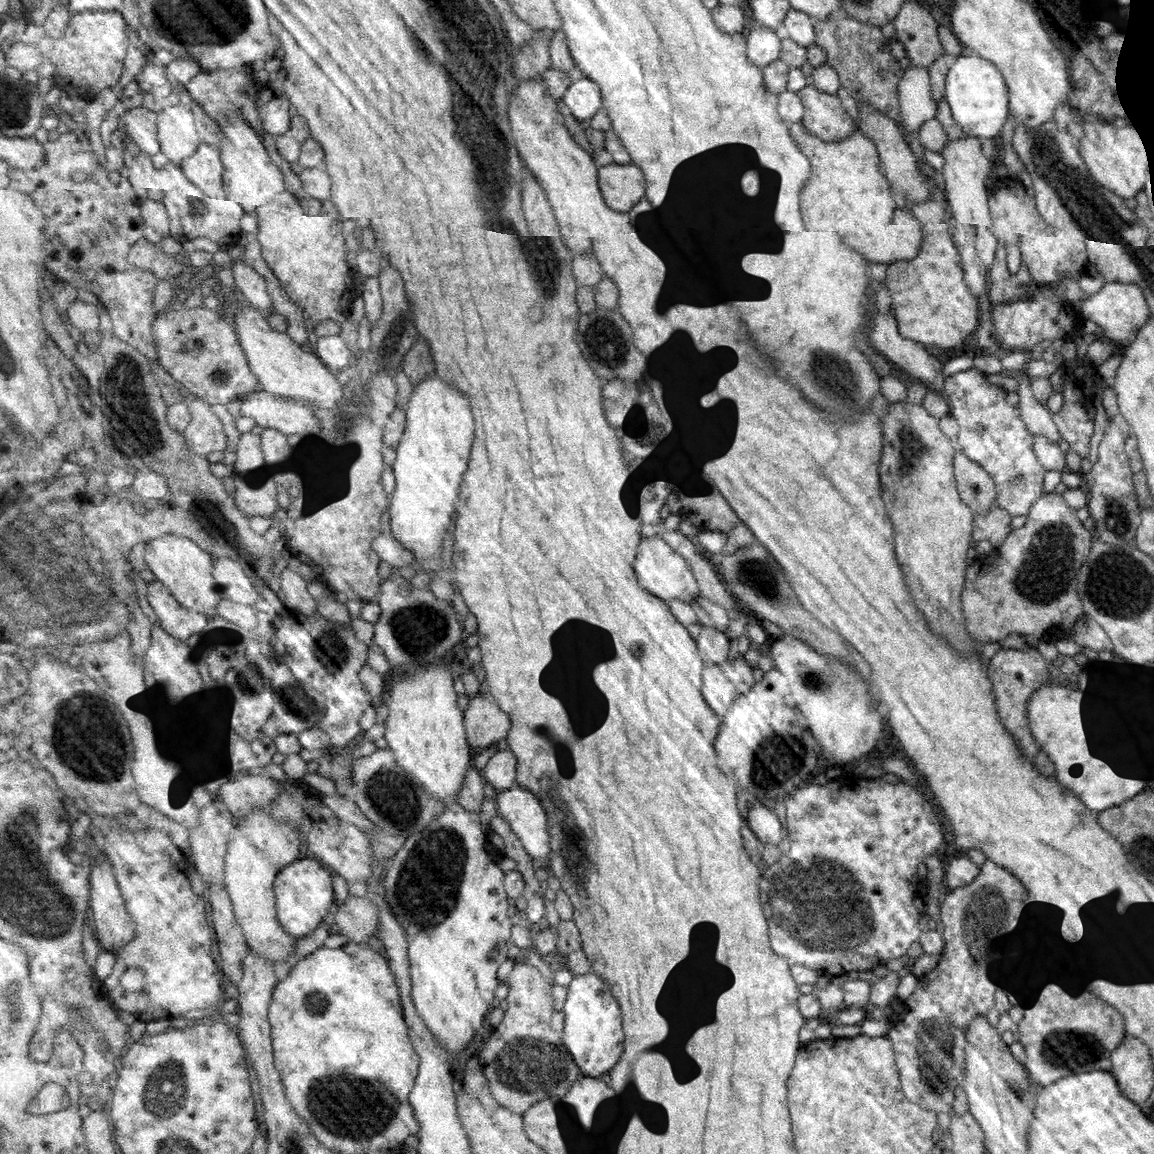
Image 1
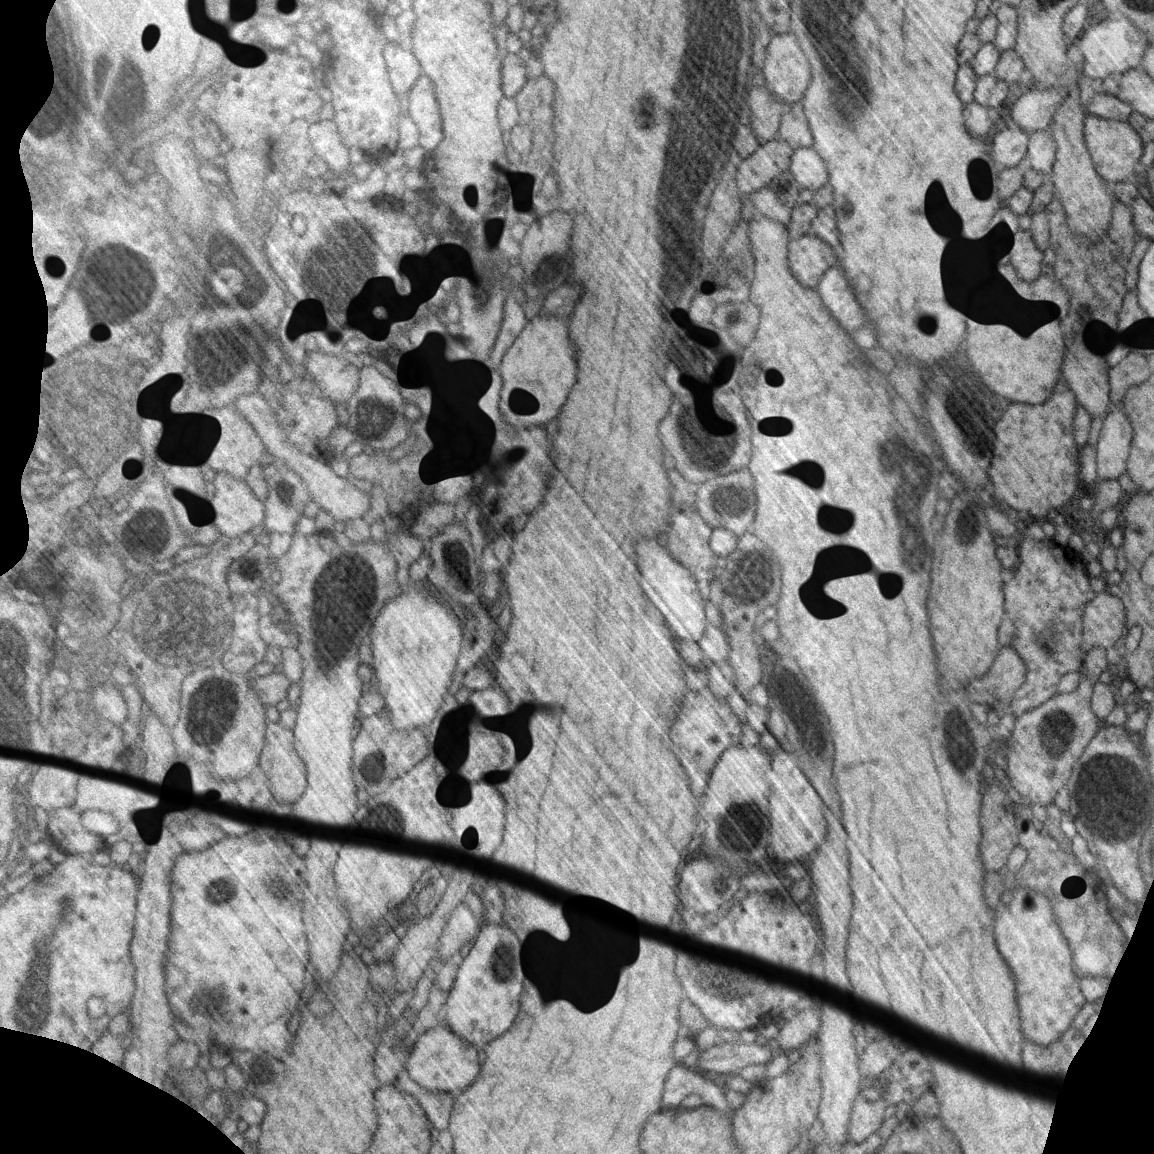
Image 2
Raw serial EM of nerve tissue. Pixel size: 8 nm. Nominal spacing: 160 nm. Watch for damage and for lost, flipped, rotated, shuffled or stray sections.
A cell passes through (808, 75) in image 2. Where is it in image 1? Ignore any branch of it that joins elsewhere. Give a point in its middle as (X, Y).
(535, 6)

